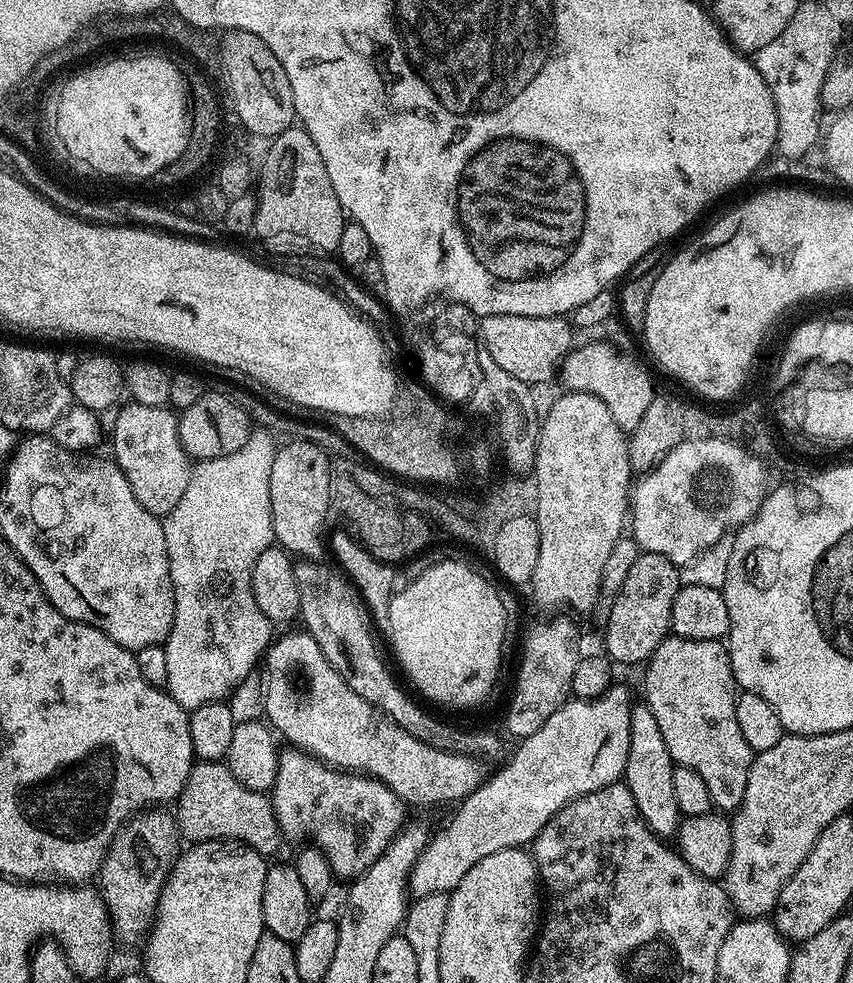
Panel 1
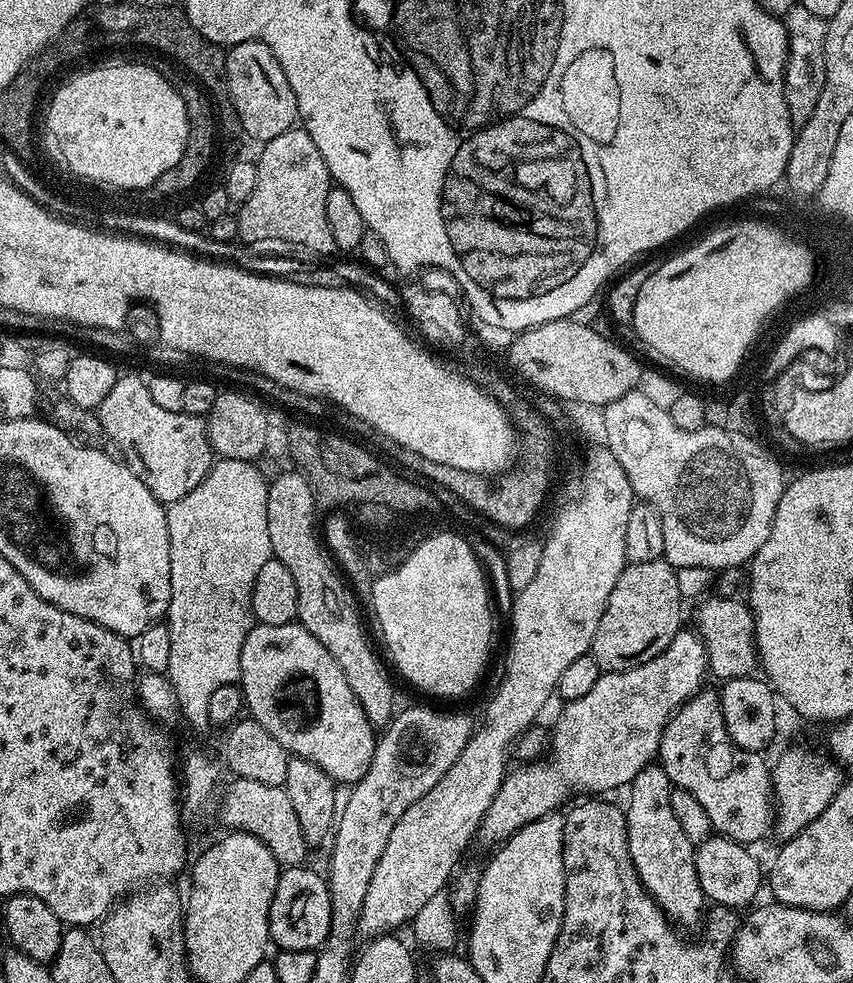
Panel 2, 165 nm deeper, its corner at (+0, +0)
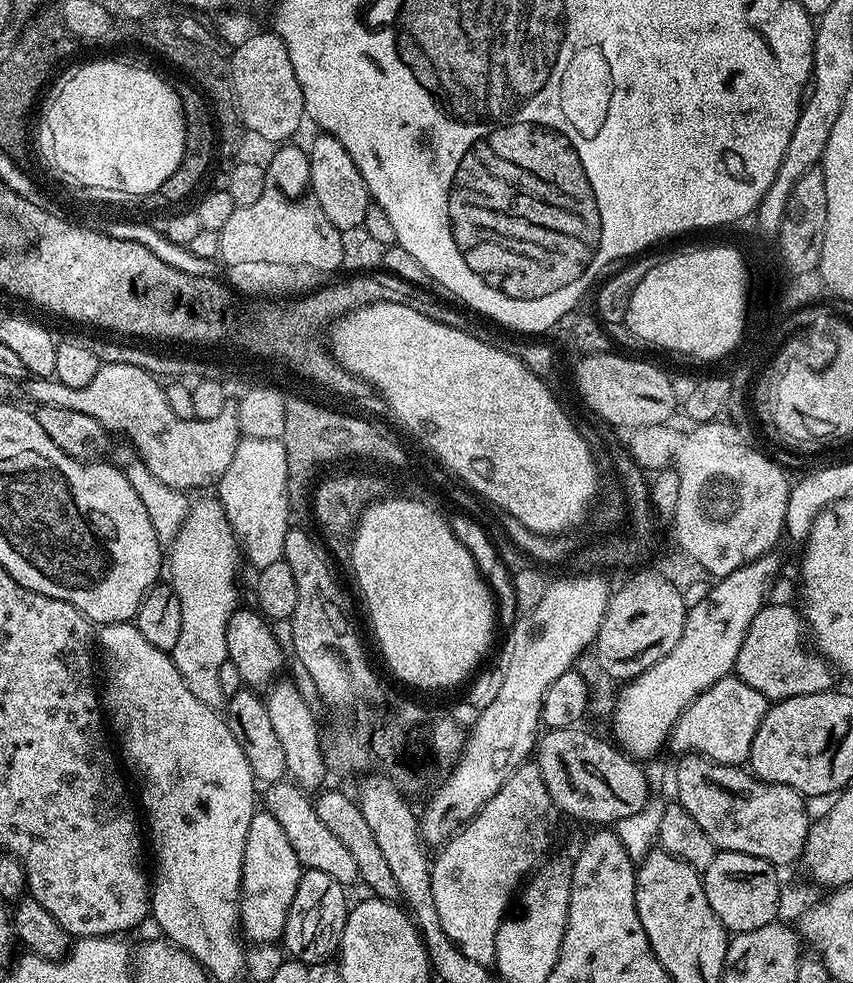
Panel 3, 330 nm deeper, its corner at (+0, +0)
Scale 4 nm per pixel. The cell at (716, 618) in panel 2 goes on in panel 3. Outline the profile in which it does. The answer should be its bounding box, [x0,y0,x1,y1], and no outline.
[735,603,834,702]

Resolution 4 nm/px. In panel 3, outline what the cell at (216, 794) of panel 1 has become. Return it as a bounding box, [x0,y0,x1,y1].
[262,782,357,886]

